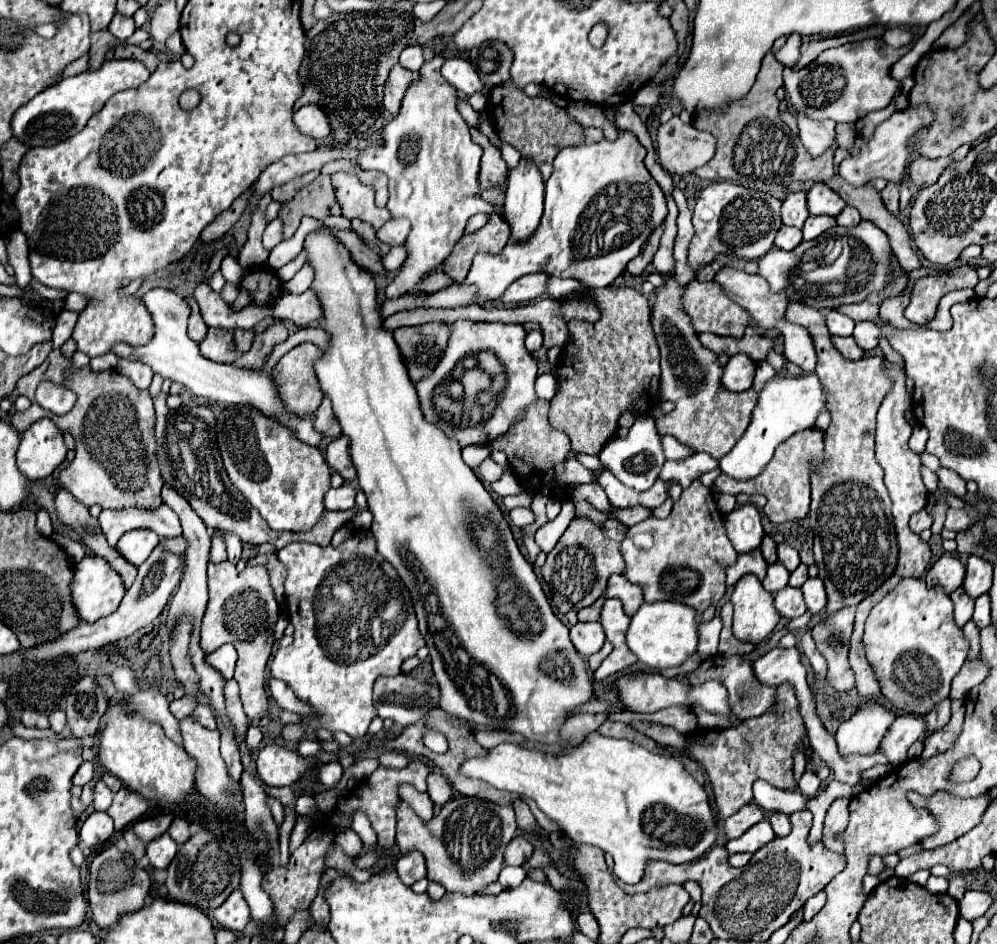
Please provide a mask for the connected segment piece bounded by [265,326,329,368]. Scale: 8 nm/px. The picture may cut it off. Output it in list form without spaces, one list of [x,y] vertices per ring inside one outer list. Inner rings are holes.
[[[301,328],[299,332],[295,332],[295,334],[291,334],[283,344],[279,344],[279,346],[275,346],[275,350],[271,352],[271,356],[269,356],[269,360],[267,360],[267,366],[265,368],[271,368],[273,364],[277,364],[279,362],[279,358],[283,356],[283,354],[287,354],[291,348],[295,348],[297,344],[303,344],[303,342],[311,342],[311,344],[315,344],[315,346],[319,346],[321,350],[327,346],[327,340],[329,340],[329,336],[325,336],[325,332],[321,330],[321,328]]]

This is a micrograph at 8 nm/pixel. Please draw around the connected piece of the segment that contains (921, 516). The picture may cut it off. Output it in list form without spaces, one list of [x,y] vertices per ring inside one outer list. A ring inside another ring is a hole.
[[[919,510],[919,512],[913,514],[911,520],[909,520],[909,526],[911,526],[911,530],[913,530],[915,534],[919,534],[919,532],[925,530],[925,528],[931,528],[931,524],[933,524],[933,518],[929,516],[927,510]]]

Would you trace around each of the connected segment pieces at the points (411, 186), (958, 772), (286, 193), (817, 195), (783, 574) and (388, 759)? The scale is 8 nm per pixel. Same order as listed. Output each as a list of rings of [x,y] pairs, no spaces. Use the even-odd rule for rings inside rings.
[[[435,54],[429,62],[425,62],[419,70],[421,78],[411,82],[403,102],[401,102],[401,110],[399,114],[387,122],[383,126],[383,146],[373,146],[367,148],[363,152],[363,156],[357,160],[357,164],[365,170],[381,170],[389,176],[389,202],[387,208],[391,212],[393,218],[401,218],[407,216],[411,220],[411,234],[405,242],[405,248],[409,252],[405,264],[401,266],[397,278],[387,286],[385,296],[387,298],[399,298],[405,292],[409,292],[411,288],[415,288],[423,276],[441,266],[441,262],[451,254],[453,246],[459,242],[459,238],[463,236],[465,224],[473,214],[485,212],[485,214],[499,214],[503,216],[503,206],[493,206],[491,202],[483,200],[477,192],[479,192],[479,160],[481,160],[481,146],[477,146],[471,140],[469,134],[469,126],[463,120],[463,116],[457,110],[457,100],[459,94],[457,90],[445,82],[445,78],[441,76],[441,66],[443,66],[445,58],[441,54]]]
[[[965,756],[965,758],[961,758],[961,760],[953,766],[953,770],[951,770],[951,774],[949,774],[949,780],[951,780],[951,782],[969,782],[969,780],[973,780],[973,778],[977,776],[979,766],[981,766],[981,764],[977,762],[977,758]]]
[[[307,172],[307,174],[303,174],[303,176],[297,176],[297,178],[293,178],[291,182],[285,182],[283,186],[275,186],[273,190],[271,190],[271,196],[273,196],[273,200],[277,200],[277,202],[287,202],[289,198],[293,198],[293,194],[299,190],[299,188],[303,188],[303,186],[307,186],[311,180],[315,180],[317,178],[317,172]]]
[[[823,182],[813,184],[813,188],[807,194],[807,202],[809,202],[809,212],[815,216],[821,216],[821,214],[837,216],[847,206],[845,200],[837,192],[829,190]]]
[[[775,562],[767,570],[767,578],[765,578],[763,586],[765,586],[765,590],[769,590],[769,592],[775,594],[781,588],[785,588],[787,582],[789,582],[789,570],[781,562]]]
[[[383,752],[379,756],[379,766],[385,766],[385,768],[405,768],[409,764],[409,756],[403,754],[403,752]]]

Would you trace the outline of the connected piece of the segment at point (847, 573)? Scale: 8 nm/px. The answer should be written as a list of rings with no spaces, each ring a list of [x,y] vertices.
[[[789,302],[785,310],[785,320],[803,326],[813,338],[817,352],[817,376],[827,394],[827,408],[831,412],[831,424],[825,430],[825,462],[813,466],[811,472],[811,530],[815,534],[815,564],[819,566],[819,578],[825,582],[829,602],[827,612],[833,614],[845,606],[857,606],[863,598],[873,594],[897,566],[897,536],[891,516],[891,500],[883,484],[883,468],[875,460],[875,416],[877,410],[889,392],[889,378],[881,368],[879,356],[863,356],[861,360],[847,360],[833,346],[825,316],[819,310],[801,306],[799,302]]]

